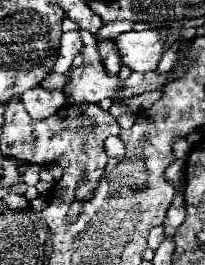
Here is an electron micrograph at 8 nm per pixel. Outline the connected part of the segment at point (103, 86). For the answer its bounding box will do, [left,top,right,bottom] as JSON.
[61,30,119,104]

